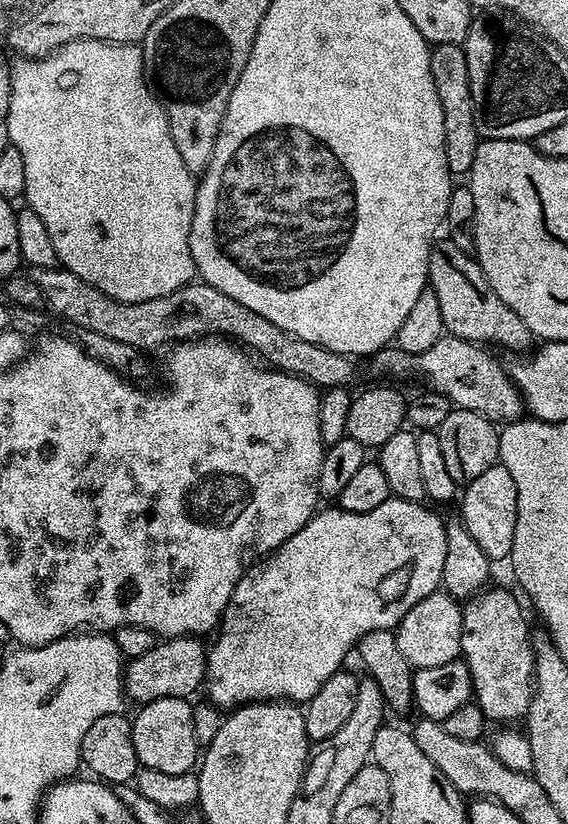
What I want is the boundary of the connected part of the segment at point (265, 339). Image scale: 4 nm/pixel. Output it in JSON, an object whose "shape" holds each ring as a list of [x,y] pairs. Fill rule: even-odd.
{"shape":[[[63,266],[33,268],[30,275],[38,290],[42,290],[47,311],[53,317],[61,316],[73,329],[94,330],[141,350],[160,348],[163,344],[175,346],[185,340],[199,340],[202,336],[231,338],[259,357],[267,367],[289,372],[320,390],[345,387],[349,383],[347,380],[356,376],[357,361],[353,357],[326,350],[274,326],[274,322],[266,322],[262,314],[254,314],[254,310],[242,306],[242,302],[234,302],[234,298],[222,294],[222,290],[214,290],[214,286],[203,282],[186,284],[165,296],[131,304],[90,286],[90,282],[82,282],[78,274]]]}

